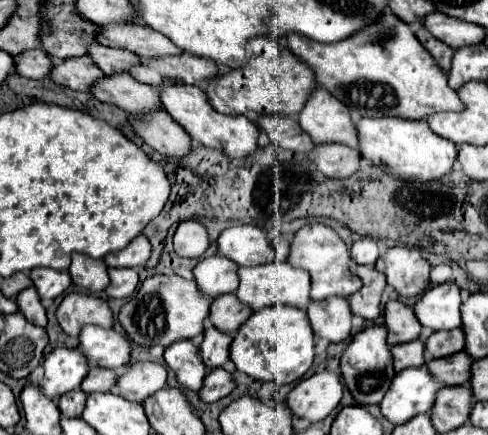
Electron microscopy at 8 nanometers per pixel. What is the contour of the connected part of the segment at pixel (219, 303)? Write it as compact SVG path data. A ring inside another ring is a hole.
M220 295L212 301L210 305L210 323L222 331L222 333L232 333L236 331L248 317L252 315L252 311L246 305L240 305L240 301L236 299L236 295Z

